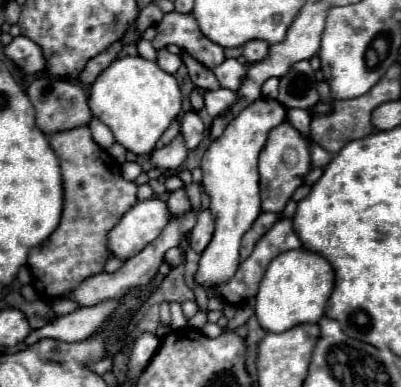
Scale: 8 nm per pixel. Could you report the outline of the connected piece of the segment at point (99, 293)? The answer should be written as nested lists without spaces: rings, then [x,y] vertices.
[[[189,212],[189,214],[179,216],[179,218],[173,218],[173,220],[165,226],[165,230],[161,232],[161,236],[159,236],[155,242],[151,242],[151,244],[149,244],[143,252],[139,252],[137,256],[129,258],[117,272],[113,272],[113,274],[99,272],[99,274],[91,276],[91,278],[85,278],[79,286],[75,286],[75,290],[69,292],[67,298],[73,300],[73,302],[79,304],[79,306],[95,306],[95,304],[105,302],[105,300],[123,298],[123,296],[125,296],[129,290],[133,290],[133,288],[147,286],[147,284],[155,278],[155,274],[157,274],[157,270],[159,270],[159,266],[161,266],[161,262],[163,262],[165,252],[167,252],[169,248],[177,246],[177,244],[181,242],[181,236],[187,234],[187,232],[195,226],[195,222],[197,222],[197,214],[195,214],[195,212]]]

